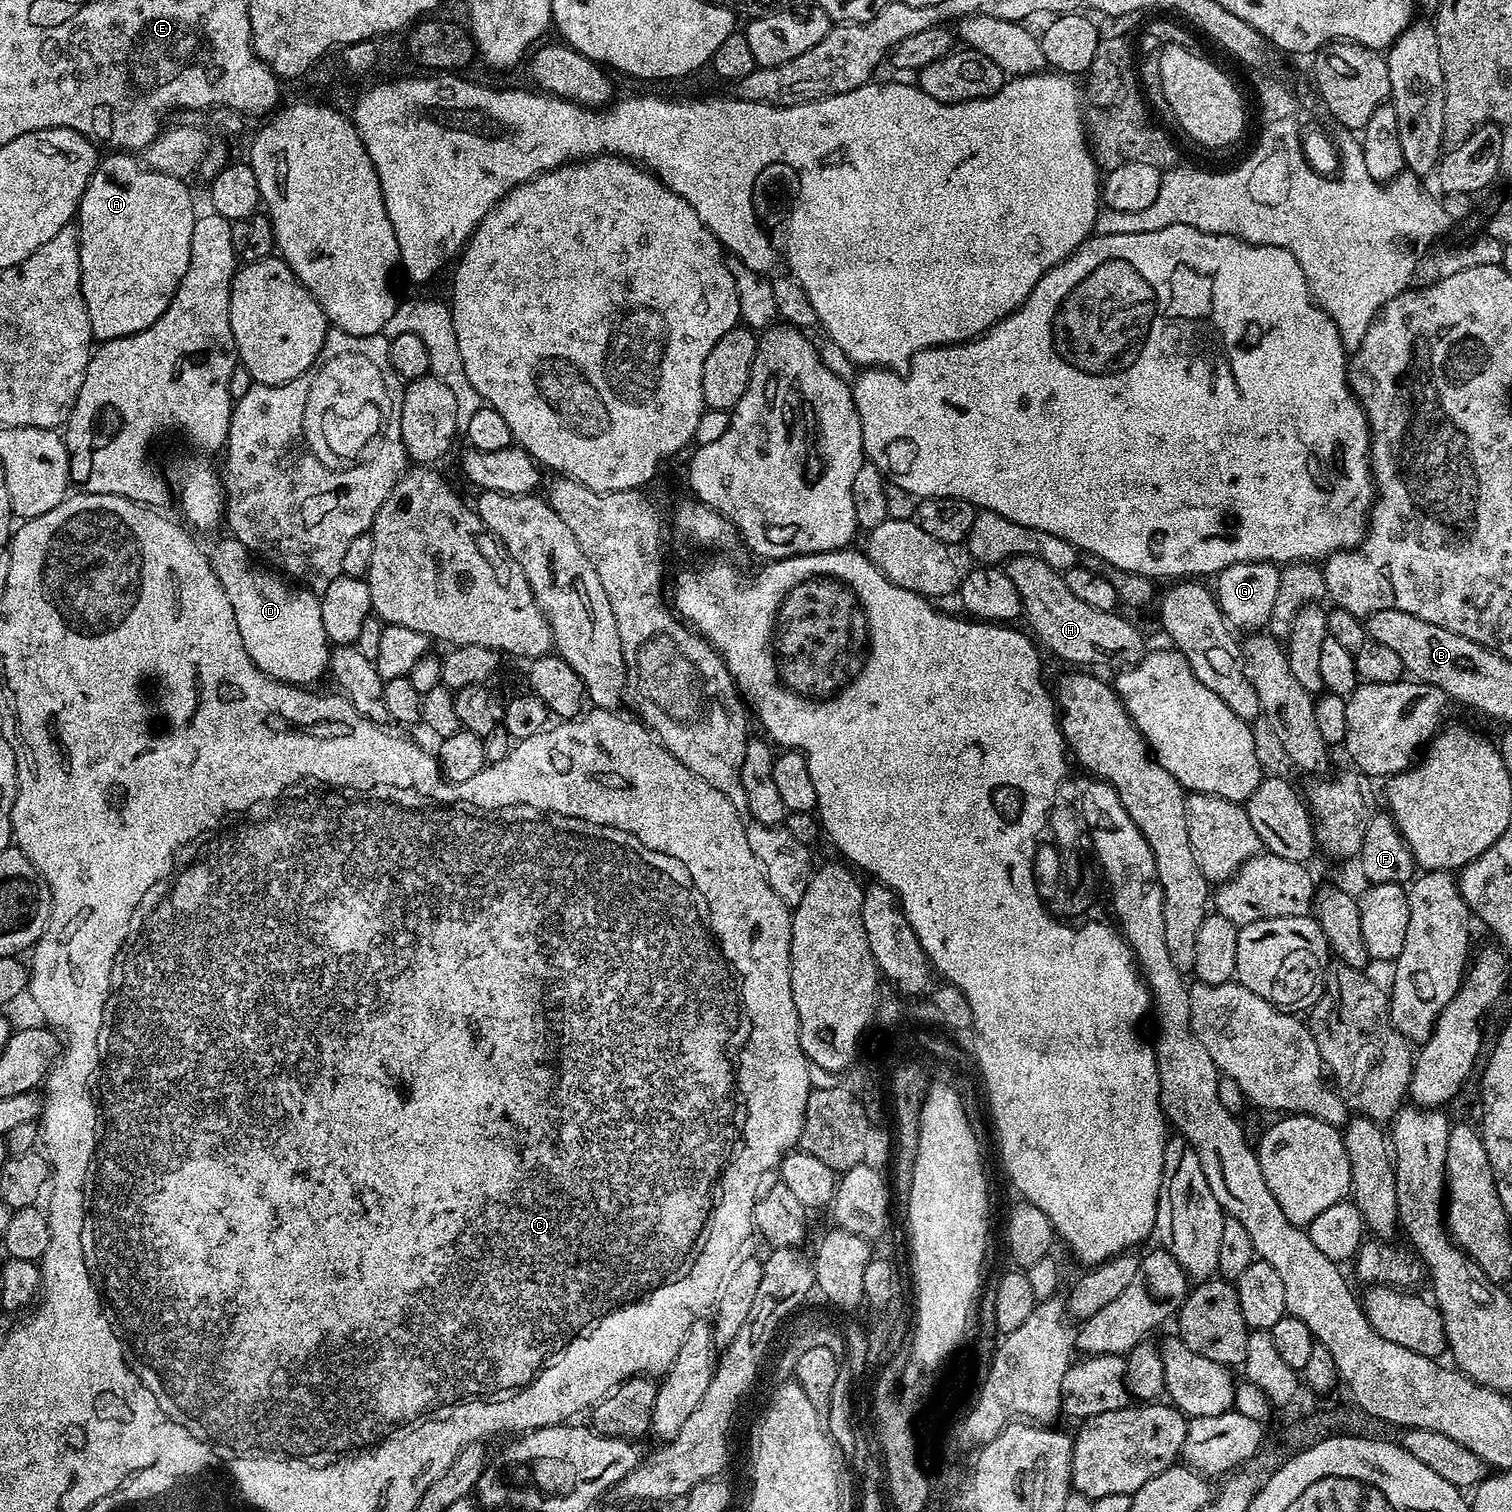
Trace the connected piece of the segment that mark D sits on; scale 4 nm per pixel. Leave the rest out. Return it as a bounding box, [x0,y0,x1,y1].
[210,539,330,685]

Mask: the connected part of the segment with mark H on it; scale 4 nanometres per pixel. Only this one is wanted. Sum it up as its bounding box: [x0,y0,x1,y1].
[1002,556,1146,670]

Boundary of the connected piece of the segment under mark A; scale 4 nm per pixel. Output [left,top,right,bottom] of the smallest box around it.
[78,154,198,342]

